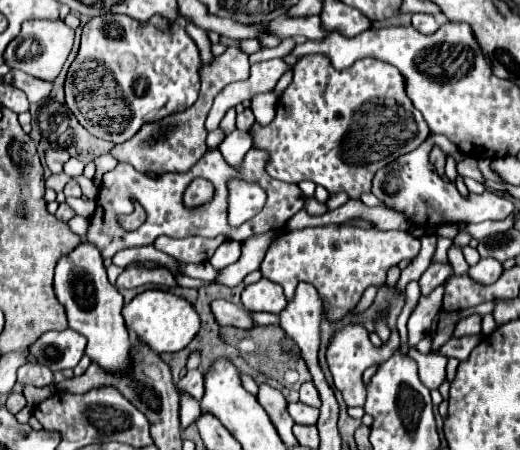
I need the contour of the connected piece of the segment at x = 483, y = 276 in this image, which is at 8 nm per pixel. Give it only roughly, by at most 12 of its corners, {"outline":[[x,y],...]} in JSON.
{"outline":[[481,258],[469,268],[469,278],[489,286],[497,282],[503,266]]}

